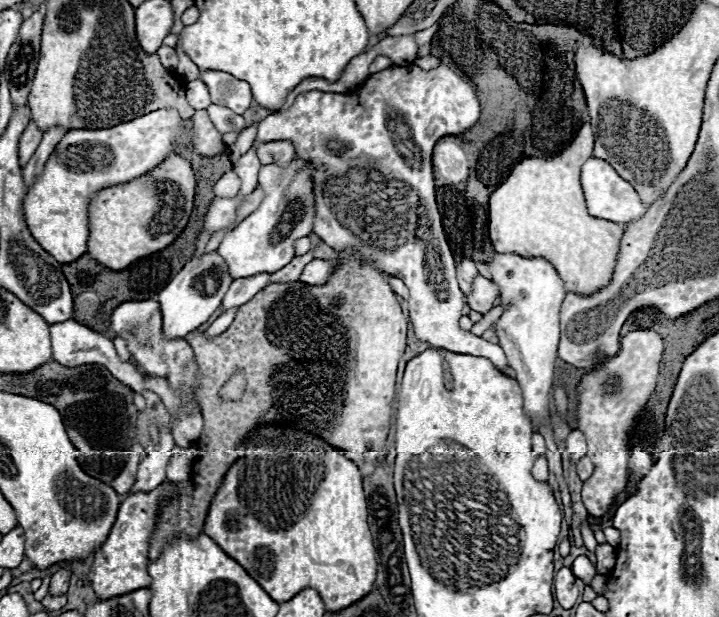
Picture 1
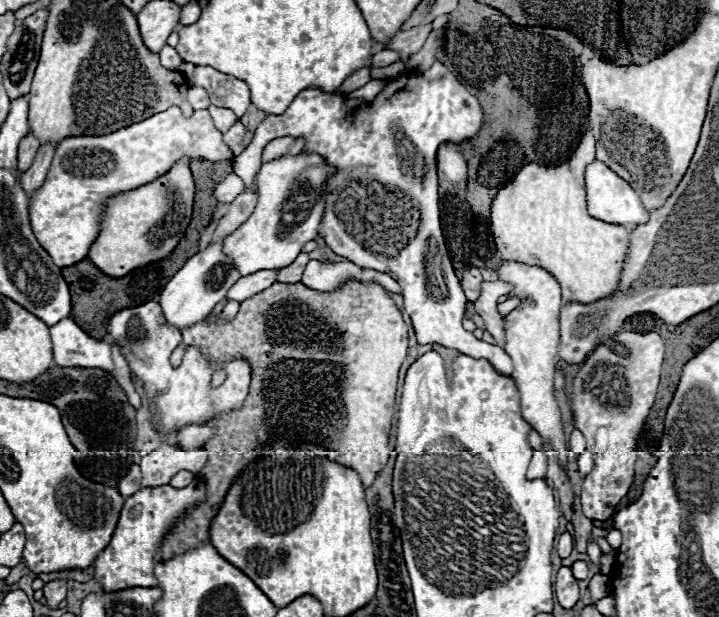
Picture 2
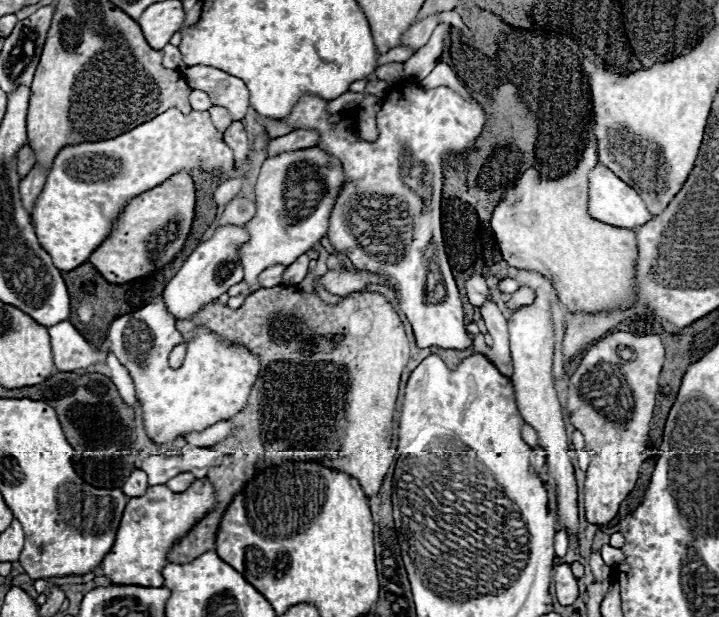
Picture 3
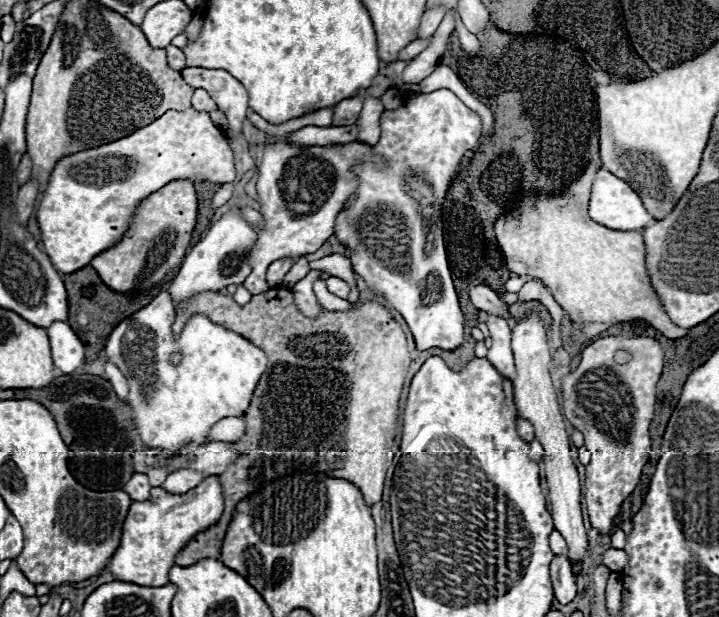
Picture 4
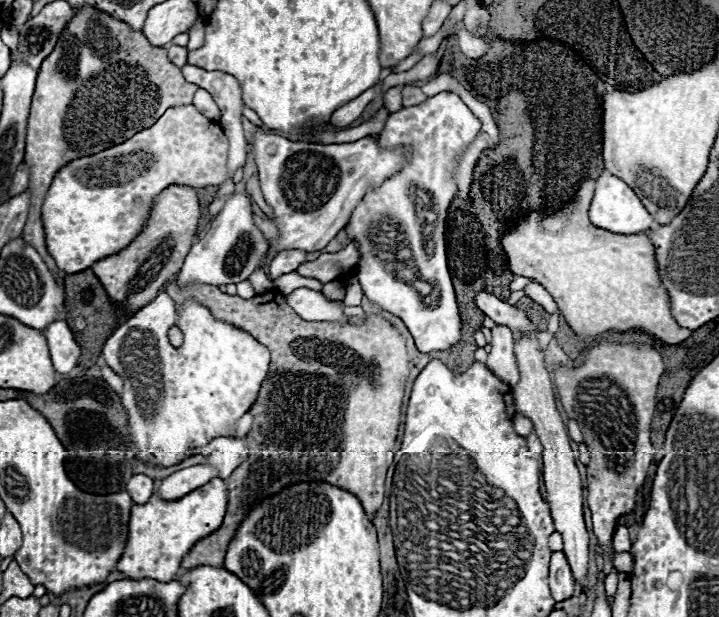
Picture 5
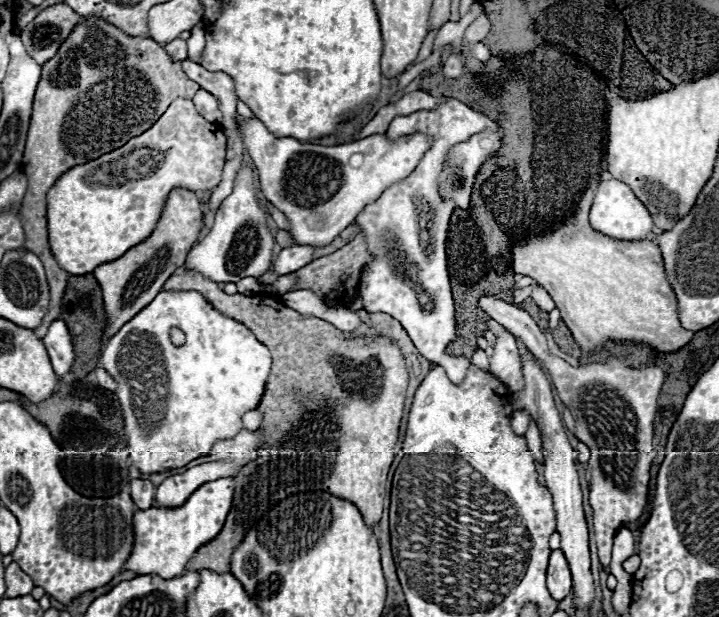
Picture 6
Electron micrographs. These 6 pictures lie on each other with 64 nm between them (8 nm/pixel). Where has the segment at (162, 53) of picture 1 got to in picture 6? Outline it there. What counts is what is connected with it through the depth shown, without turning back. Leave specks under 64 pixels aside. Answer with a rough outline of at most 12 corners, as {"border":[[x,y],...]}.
{"border":[[180,38],[164,44],[174,62],[188,58],[186,42]]}

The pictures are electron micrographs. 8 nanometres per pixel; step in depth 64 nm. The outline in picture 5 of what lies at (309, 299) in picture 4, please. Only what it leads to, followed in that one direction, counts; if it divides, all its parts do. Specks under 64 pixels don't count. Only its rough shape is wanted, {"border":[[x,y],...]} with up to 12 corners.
{"border":[[306,286],[288,294],[288,304],[304,320],[344,322],[336,304]]}

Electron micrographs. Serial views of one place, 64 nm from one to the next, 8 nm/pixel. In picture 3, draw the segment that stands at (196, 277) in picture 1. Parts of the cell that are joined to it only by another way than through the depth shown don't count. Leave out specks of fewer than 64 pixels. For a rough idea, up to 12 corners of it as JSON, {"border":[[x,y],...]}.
{"border":[[244,226],[216,228],[166,284],[176,320],[196,316],[244,278]]}

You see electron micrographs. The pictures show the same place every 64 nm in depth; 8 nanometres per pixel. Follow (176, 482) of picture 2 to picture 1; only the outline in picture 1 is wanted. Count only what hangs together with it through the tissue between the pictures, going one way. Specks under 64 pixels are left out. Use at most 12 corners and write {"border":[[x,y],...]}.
{"border":[[172,456],[168,462],[168,480],[190,478],[188,458]]}

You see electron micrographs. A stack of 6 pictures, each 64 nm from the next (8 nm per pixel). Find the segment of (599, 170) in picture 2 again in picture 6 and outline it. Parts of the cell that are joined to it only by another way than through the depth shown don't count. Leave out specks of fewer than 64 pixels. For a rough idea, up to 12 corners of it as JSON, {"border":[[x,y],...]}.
{"border":[[620,180],[600,182],[594,230],[620,240],[648,238],[652,216]]}

